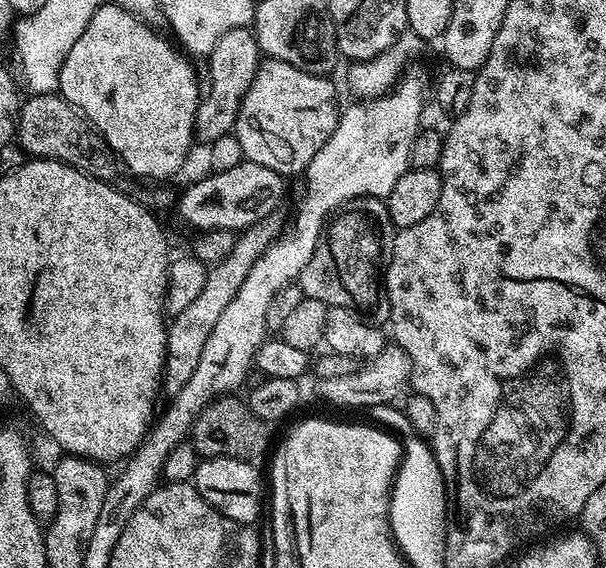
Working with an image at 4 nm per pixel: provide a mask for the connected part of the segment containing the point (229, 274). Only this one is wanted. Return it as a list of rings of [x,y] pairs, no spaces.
[[[276,211],[269,214],[265,219],[261,219],[256,225],[250,225],[248,229],[242,230],[235,238],[233,251],[225,259],[214,262],[208,268],[205,288],[201,295],[181,315],[170,318],[167,327],[167,342],[165,343],[165,363],[163,364],[162,392],[173,395],[189,383],[193,376],[193,370],[197,367],[197,362],[201,360],[201,350],[205,348],[205,339],[213,331],[217,324],[217,319],[221,316],[221,311],[229,307],[229,299],[237,295],[237,287],[245,283],[245,275],[249,275],[249,267],[258,259],[272,243],[279,238],[279,234],[285,228],[285,217],[282,212]]]

